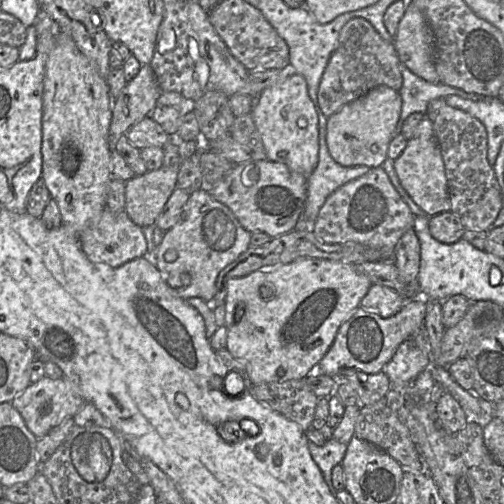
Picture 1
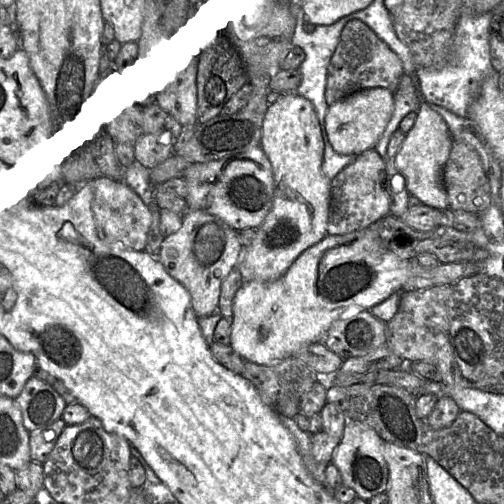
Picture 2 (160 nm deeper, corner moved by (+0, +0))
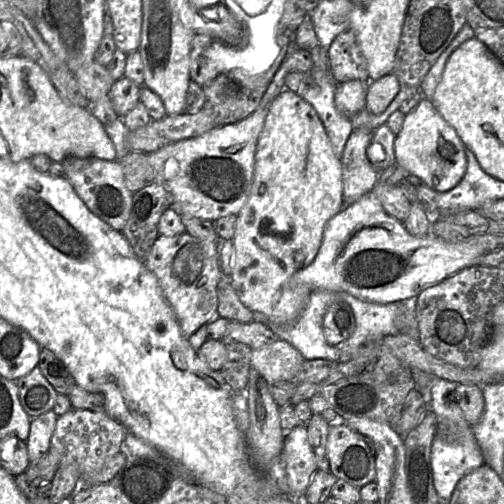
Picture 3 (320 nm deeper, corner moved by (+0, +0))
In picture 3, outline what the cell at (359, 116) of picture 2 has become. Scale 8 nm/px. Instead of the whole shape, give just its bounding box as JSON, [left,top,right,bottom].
[334,80,369,118]

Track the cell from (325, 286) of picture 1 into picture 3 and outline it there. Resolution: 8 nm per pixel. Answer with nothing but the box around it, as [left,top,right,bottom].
[290,190,485,304]

